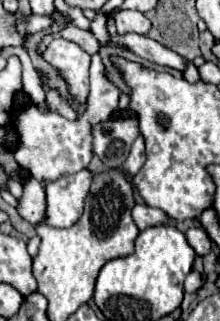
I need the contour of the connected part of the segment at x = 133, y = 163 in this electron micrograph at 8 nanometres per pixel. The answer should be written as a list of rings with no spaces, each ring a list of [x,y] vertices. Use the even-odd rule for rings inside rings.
[[[138,136],[136,142],[134,142],[134,146],[132,146],[132,150],[130,150],[130,156],[126,158],[126,162],[122,164],[120,170],[126,172],[128,176],[136,176],[136,172],[144,164],[144,160],[146,160],[146,154],[144,154],[144,138]]]

